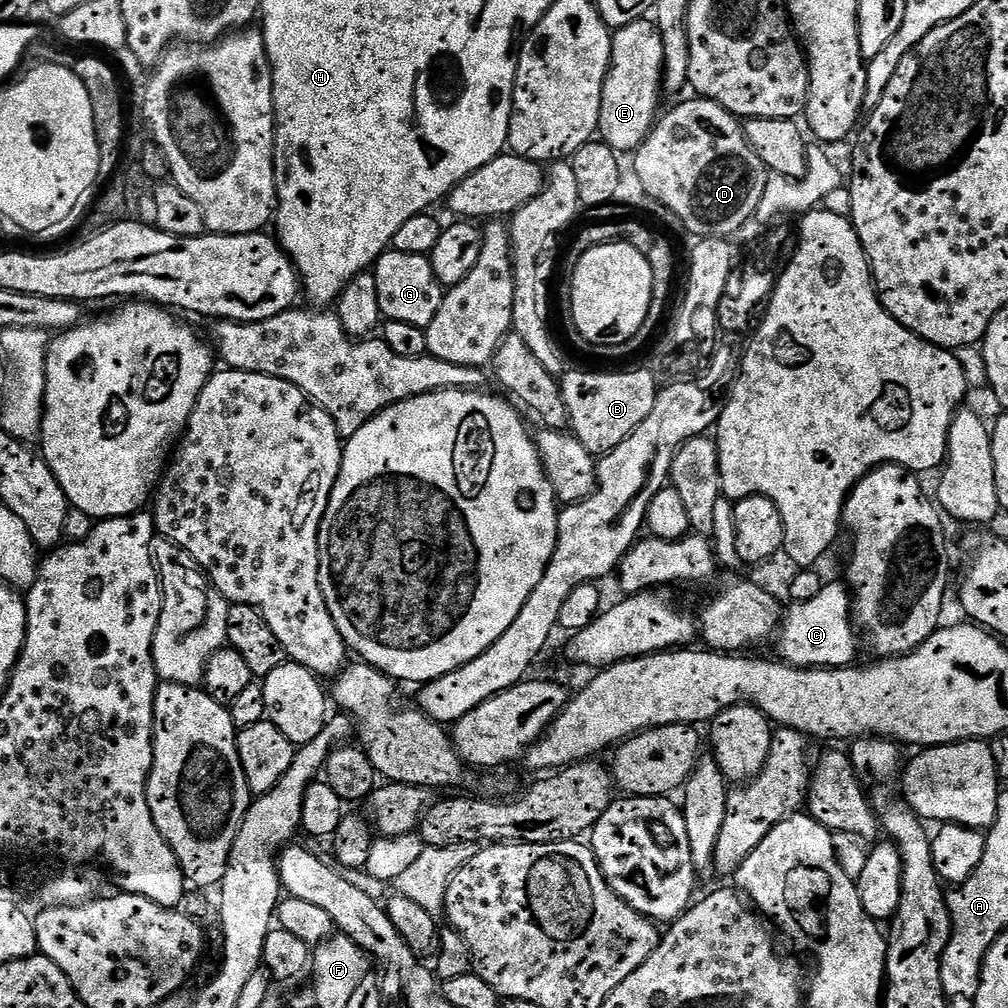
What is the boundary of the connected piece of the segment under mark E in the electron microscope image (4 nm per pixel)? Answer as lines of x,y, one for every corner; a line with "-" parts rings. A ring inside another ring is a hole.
645,18
615,29
612,34
612,61
602,90
599,139
618,154
635,153
651,134
658,119
663,83
662,38
655,23

